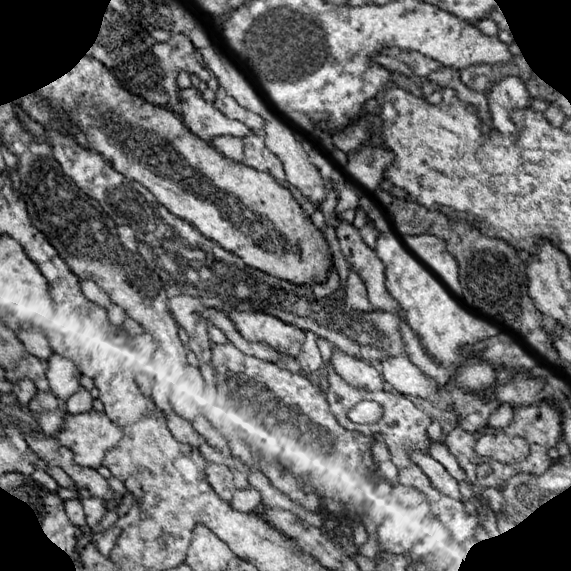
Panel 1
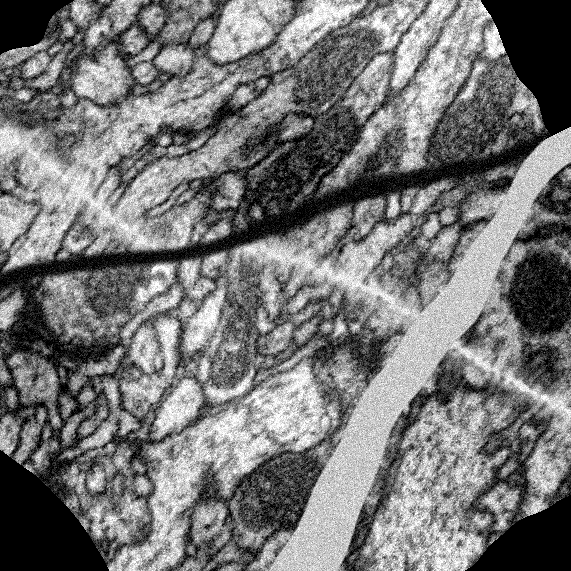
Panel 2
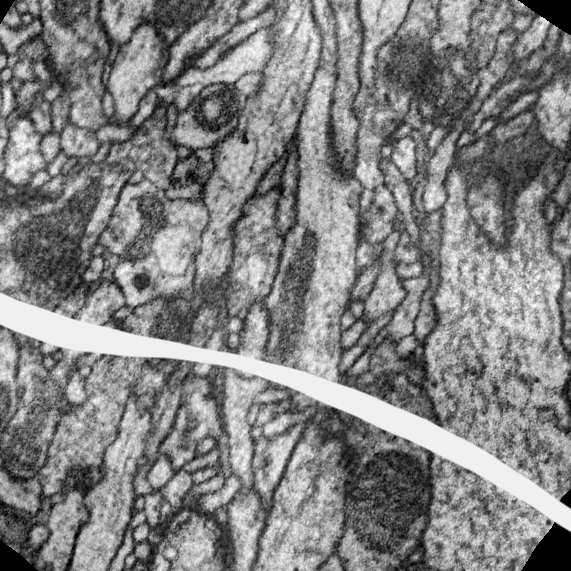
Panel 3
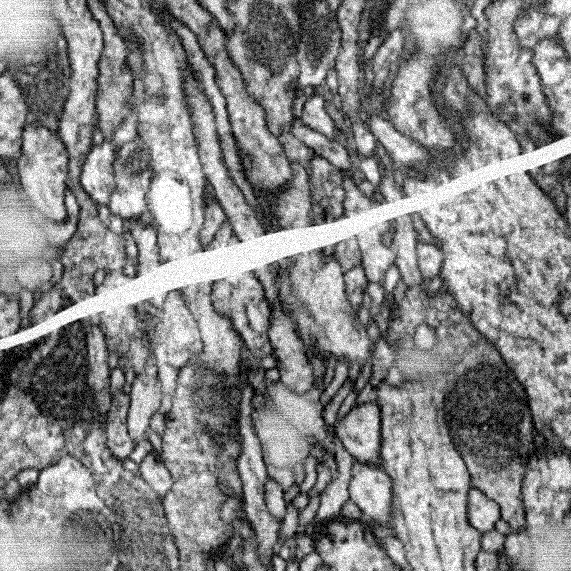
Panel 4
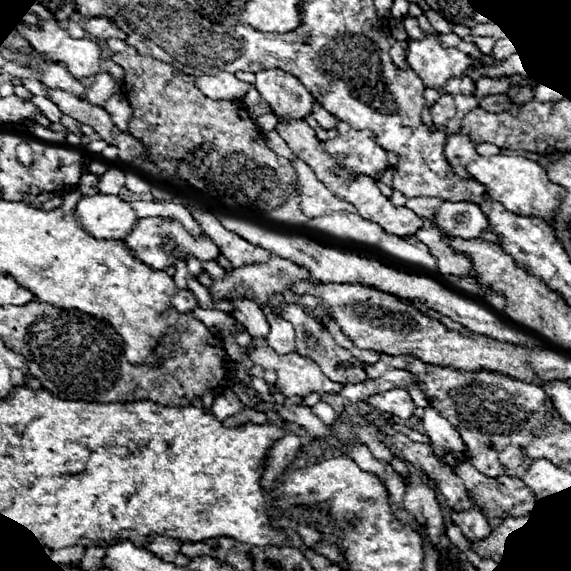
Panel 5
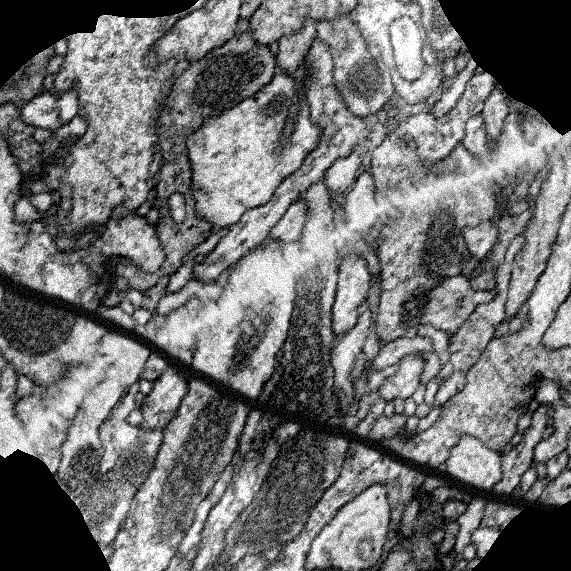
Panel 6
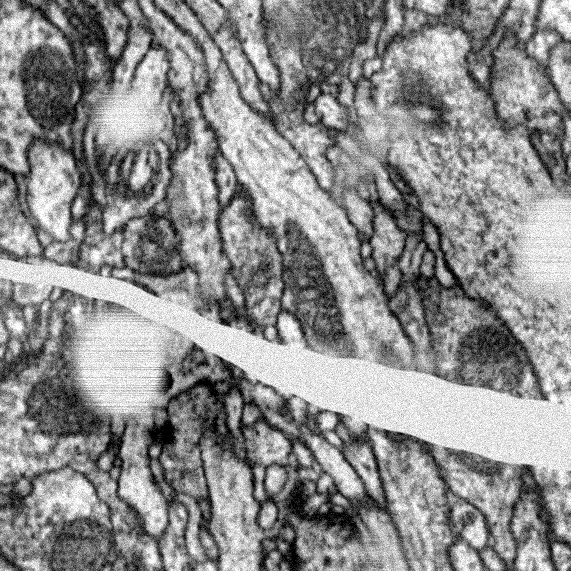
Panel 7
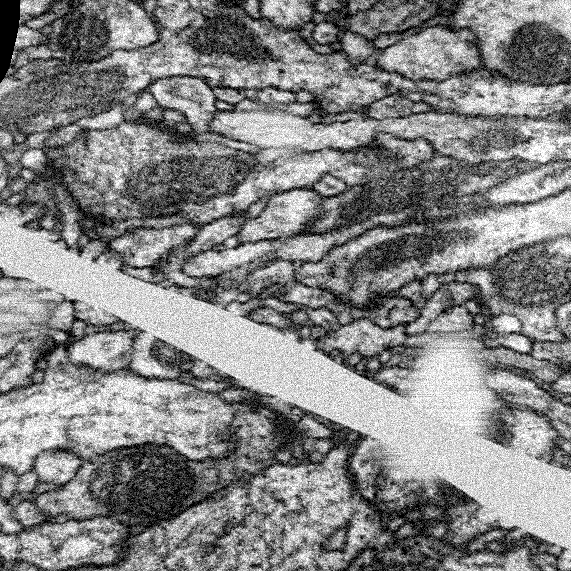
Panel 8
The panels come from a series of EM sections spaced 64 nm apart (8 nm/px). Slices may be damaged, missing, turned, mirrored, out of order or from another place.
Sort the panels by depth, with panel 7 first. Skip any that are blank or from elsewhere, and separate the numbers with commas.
7, 3, 4, 5, 8, 2, 1, 6

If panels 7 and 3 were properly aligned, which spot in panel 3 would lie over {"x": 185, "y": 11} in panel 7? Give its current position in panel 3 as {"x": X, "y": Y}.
{"x": 326, "y": 10}

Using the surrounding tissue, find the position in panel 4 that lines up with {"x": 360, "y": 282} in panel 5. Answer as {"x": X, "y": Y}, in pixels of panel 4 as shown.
{"x": 248, "y": 212}

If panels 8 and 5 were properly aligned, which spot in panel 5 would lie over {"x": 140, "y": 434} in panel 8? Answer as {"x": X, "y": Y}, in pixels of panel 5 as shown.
{"x": 102, "y": 308}

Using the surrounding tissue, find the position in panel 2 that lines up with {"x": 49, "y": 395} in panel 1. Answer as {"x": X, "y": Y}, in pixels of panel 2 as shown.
{"x": 152, "y": 42}

